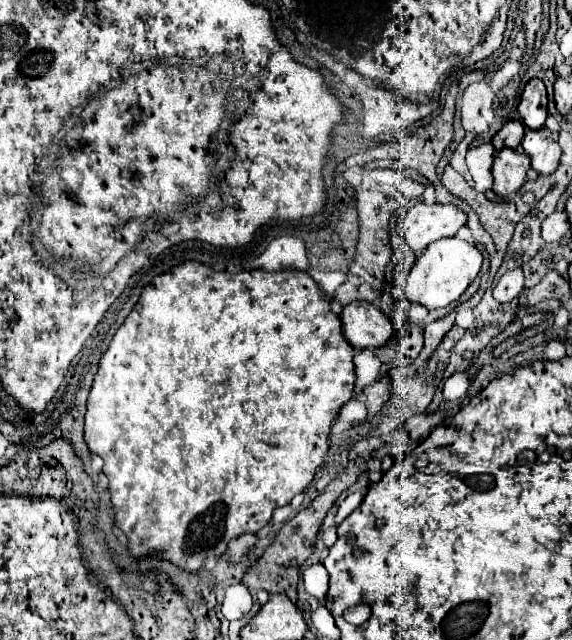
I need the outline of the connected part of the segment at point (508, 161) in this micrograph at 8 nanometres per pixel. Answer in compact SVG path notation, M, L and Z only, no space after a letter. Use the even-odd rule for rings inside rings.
M504 148L496 152L492 174L494 174L494 192L500 198L510 198L526 182L526 172L530 168L528 156L520 148Z

